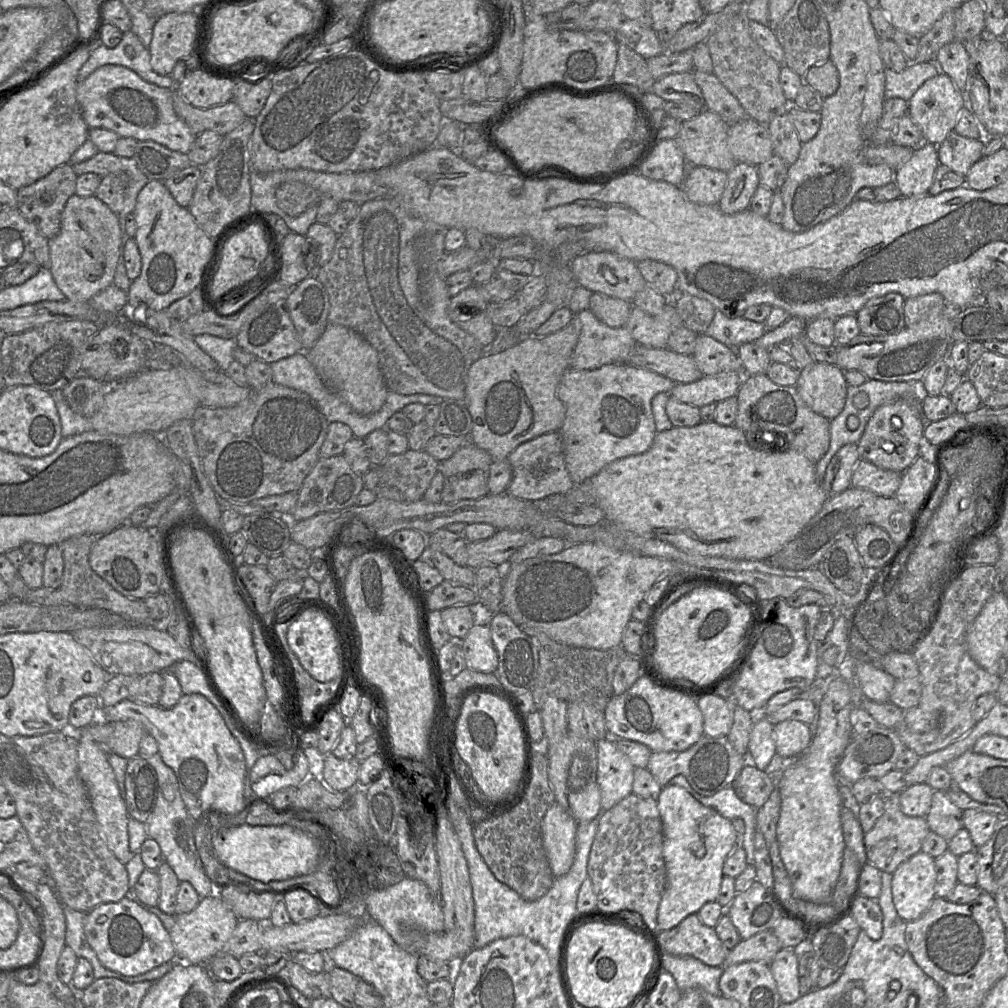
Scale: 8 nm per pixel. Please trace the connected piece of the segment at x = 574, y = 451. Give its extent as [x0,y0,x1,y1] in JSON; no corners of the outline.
[557,364,682,484]

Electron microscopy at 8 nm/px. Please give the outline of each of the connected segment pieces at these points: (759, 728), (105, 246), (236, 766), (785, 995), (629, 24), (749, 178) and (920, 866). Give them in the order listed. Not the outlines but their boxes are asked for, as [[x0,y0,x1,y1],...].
[[748,717,776,771],[48,195,122,302],[98,693,246,820],[769,949,802,1003],[612,19,664,59],[717,162,760,214],[892,851,936,922]]

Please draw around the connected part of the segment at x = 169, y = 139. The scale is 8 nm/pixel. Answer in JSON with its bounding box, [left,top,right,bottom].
[76,64,196,153]

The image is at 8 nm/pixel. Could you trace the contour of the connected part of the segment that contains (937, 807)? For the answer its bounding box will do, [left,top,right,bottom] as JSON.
[925,790,963,841]

